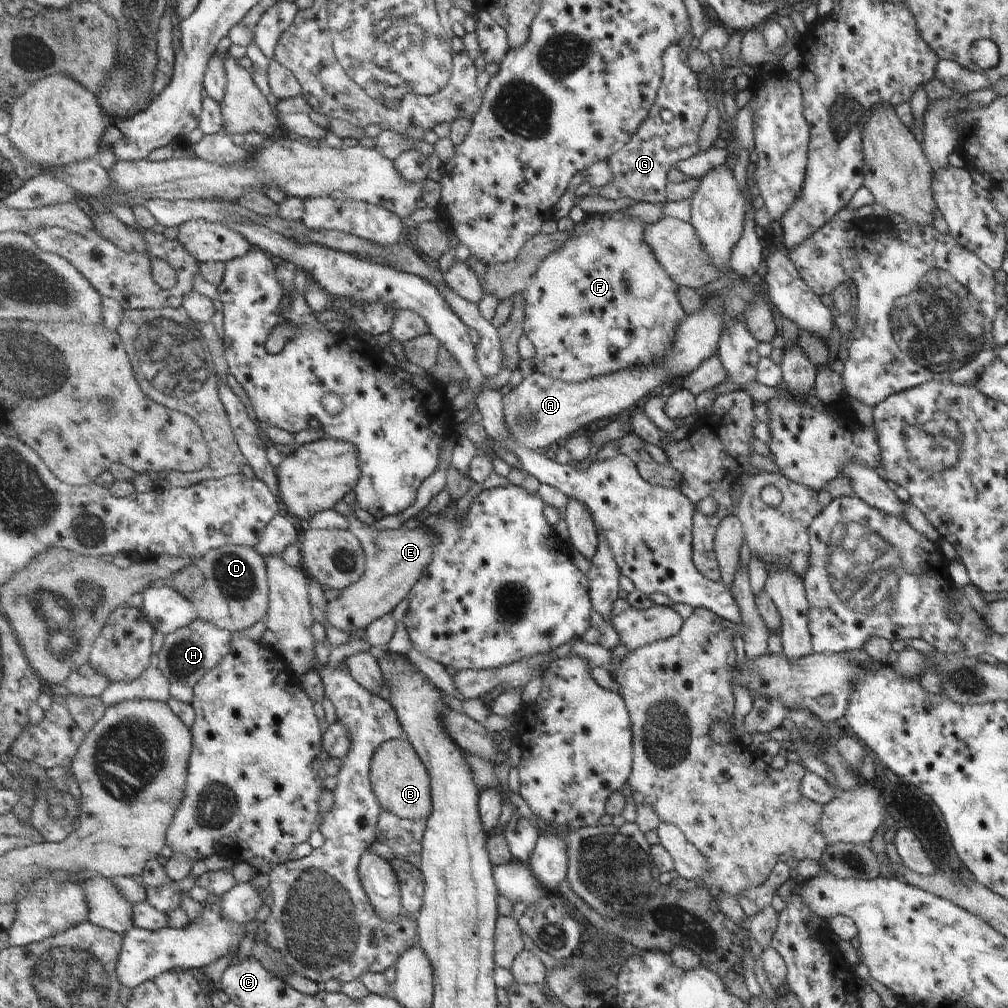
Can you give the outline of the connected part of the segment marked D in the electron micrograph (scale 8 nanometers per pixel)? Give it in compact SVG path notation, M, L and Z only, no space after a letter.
M229 545L209 550L198 563L205 575L205 582L201 588L193 592L193 608L197 610L199 619L209 620L221 630L231 632L247 630L257 622L265 622L269 614L270 586L268 584L268 567L265 564L264 557L254 548Z

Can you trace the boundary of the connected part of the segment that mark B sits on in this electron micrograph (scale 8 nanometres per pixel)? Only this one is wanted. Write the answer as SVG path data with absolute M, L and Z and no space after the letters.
M407 738L384 742L370 766L373 792L381 806L403 819L427 820L433 812L432 782L428 767Z

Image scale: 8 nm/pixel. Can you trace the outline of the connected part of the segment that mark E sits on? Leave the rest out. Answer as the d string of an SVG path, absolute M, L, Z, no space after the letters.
M345 500L338 502L334 509L347 518L348 529L360 539L367 558L367 568L363 578L357 584L343 589L341 598L330 601L325 612L329 626L350 634L355 630L365 630L382 616L391 614L399 606L399 602L408 597L427 566L433 562L433 542L431 542L433 532L429 528L375 529L361 522Z

